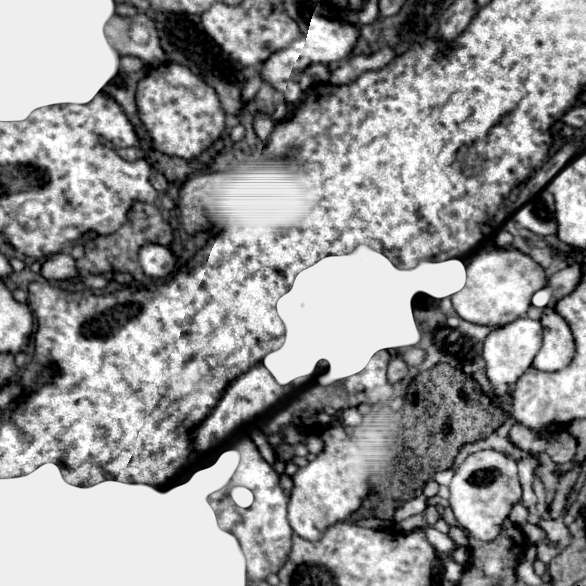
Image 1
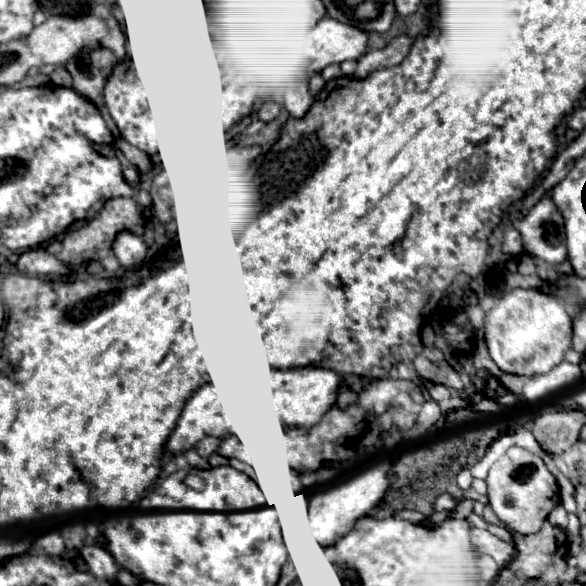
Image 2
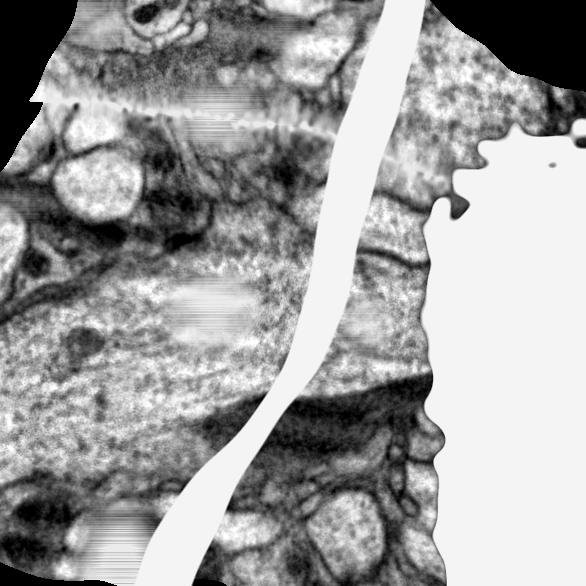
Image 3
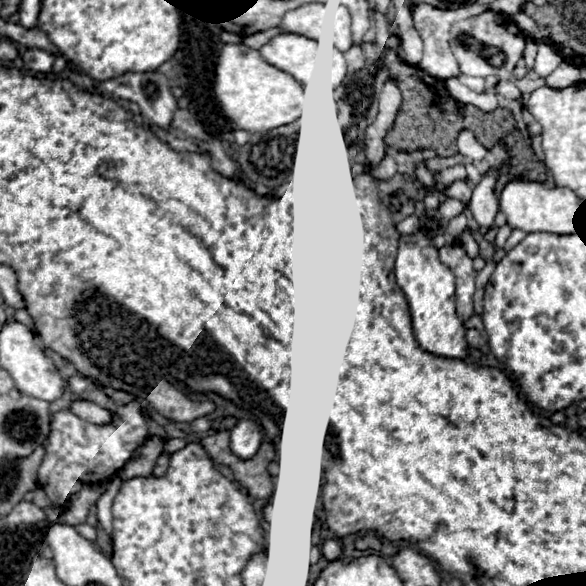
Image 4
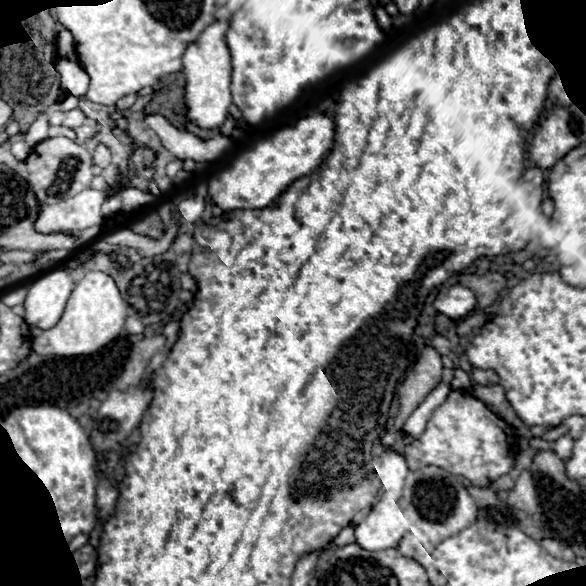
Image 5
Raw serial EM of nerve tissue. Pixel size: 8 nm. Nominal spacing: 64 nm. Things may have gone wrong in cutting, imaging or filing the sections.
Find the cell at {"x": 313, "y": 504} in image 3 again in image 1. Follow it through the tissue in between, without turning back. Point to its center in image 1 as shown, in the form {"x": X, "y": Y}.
{"x": 250, "y": 90}

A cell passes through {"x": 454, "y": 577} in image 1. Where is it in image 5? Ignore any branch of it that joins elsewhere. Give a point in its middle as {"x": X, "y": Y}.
{"x": 73, "y": 78}

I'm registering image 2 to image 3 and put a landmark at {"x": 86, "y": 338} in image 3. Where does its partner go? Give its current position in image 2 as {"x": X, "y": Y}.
{"x": 470, "y": 176}

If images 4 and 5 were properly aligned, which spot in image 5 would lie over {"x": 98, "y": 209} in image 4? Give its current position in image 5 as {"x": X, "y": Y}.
{"x": 227, "y": 475}

